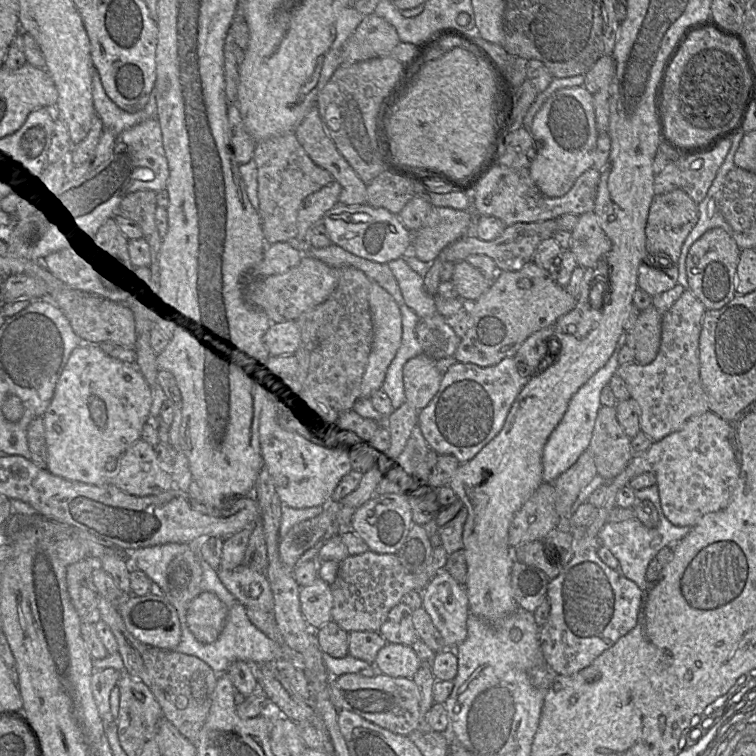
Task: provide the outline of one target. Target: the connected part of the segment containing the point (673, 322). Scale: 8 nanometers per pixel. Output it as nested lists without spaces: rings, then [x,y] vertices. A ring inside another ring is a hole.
[[[685,290],[662,315],[661,344],[656,358],[647,365],[632,362],[616,370],[626,383],[630,398],[640,406],[641,431],[653,442],[680,430],[690,418],[710,411],[699,368],[699,339],[706,311],[702,302]]]

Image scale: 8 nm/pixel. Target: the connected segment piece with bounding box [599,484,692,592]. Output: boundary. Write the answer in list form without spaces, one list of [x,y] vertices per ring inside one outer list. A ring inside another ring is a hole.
[[[653,485],[648,488],[635,491],[638,501],[649,500],[657,509],[659,523],[656,528],[645,527],[637,518],[628,519],[622,522],[606,522],[599,532],[602,544],[606,546],[620,563],[619,571],[626,578],[635,582],[638,587],[645,592],[649,587],[646,579],[646,570],[650,561],[656,554],[666,546],[674,546],[684,538],[691,530],[690,526],[675,526],[665,516],[659,497],[658,486]]]

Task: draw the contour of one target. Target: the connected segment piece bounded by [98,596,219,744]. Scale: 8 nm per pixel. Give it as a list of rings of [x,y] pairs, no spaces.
[[[101,596],[98,600],[98,609],[100,620],[109,626],[116,638],[118,653],[124,663],[124,672],[142,681],[154,695],[163,717],[170,721],[192,744],[196,742],[209,714],[219,676],[195,656],[173,650],[161,650],[137,640],[126,629],[117,608]]]

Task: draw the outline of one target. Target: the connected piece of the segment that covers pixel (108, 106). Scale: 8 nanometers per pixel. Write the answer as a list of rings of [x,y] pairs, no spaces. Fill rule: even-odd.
[[[92,66],[92,96],[96,114],[104,128],[116,136],[148,119],[156,118],[156,96],[154,95],[155,86],[146,107],[137,113],[128,113],[120,109],[107,96],[100,75]]]

